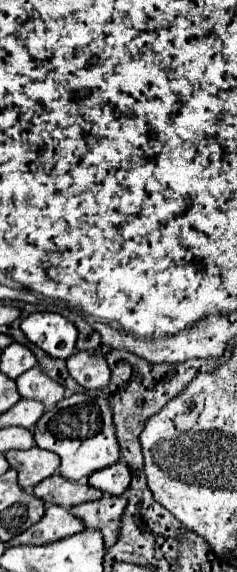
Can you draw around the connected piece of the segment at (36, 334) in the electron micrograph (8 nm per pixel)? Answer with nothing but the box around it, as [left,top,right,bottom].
[20,314,76,360]

